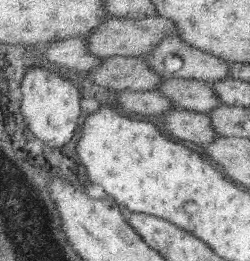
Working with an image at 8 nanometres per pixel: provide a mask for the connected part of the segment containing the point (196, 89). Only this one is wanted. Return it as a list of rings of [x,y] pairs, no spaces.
[[[171,77],[162,80],[157,91],[161,91],[165,97],[171,99],[175,107],[206,114],[212,113],[223,103],[213,86],[187,78]]]

